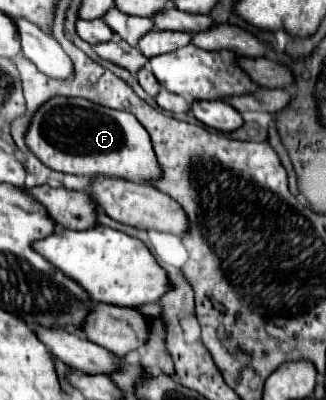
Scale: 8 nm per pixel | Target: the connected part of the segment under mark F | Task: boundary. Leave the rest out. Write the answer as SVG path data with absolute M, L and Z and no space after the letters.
M52 97L30 119L24 135L28 149L50 169L72 175L108 175L130 181L160 177L150 135L128 111L108 109L80 97Z

